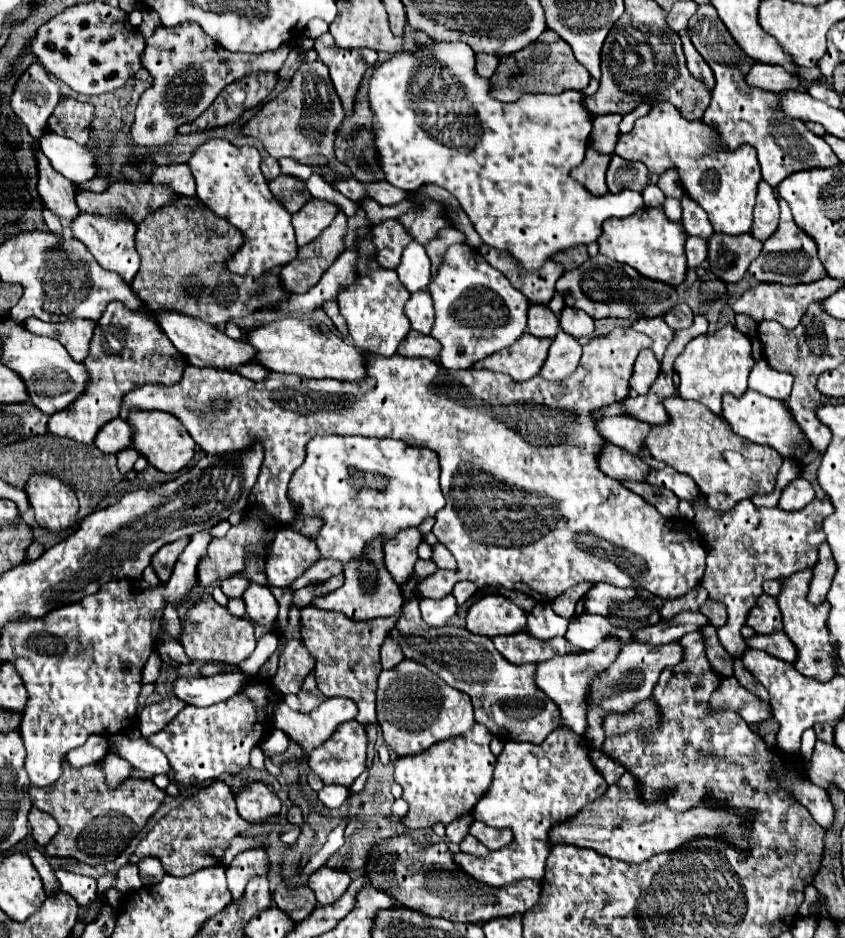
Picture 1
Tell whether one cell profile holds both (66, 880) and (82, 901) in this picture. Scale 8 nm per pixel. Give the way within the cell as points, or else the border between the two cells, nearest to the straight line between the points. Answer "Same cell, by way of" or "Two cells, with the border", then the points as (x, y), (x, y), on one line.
Same cell, by way of (76, 890)

